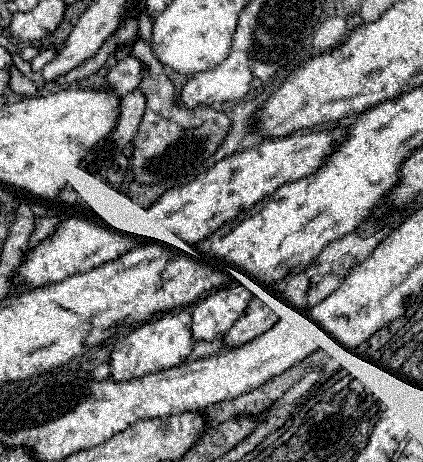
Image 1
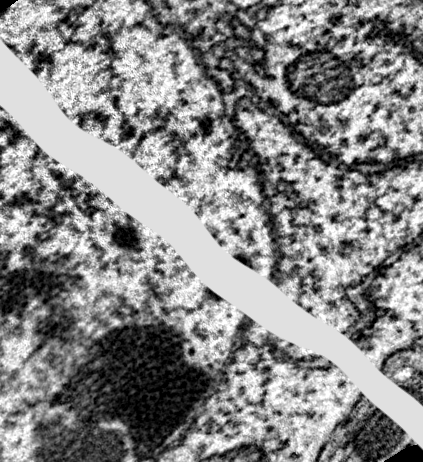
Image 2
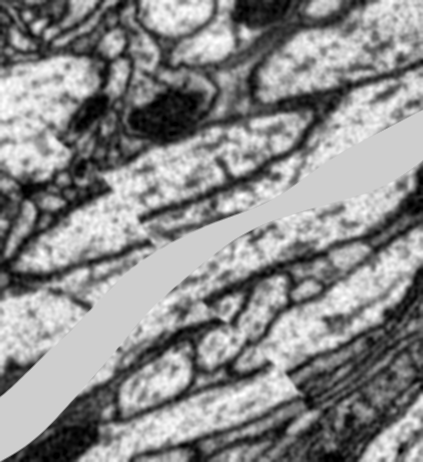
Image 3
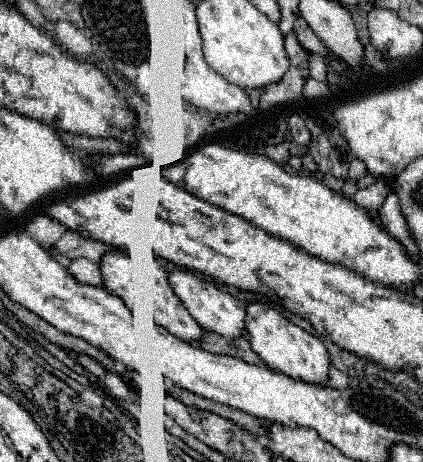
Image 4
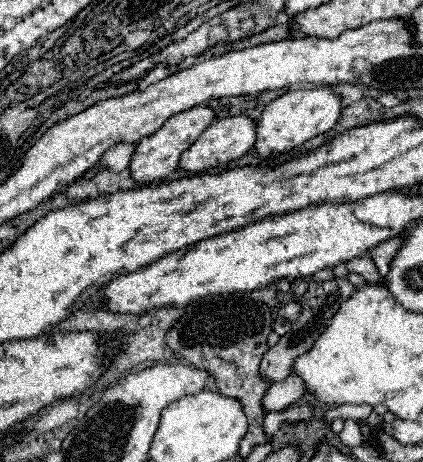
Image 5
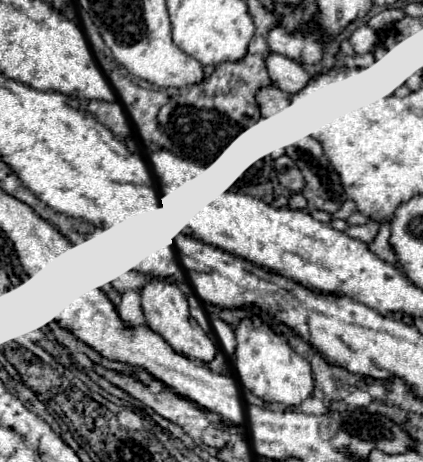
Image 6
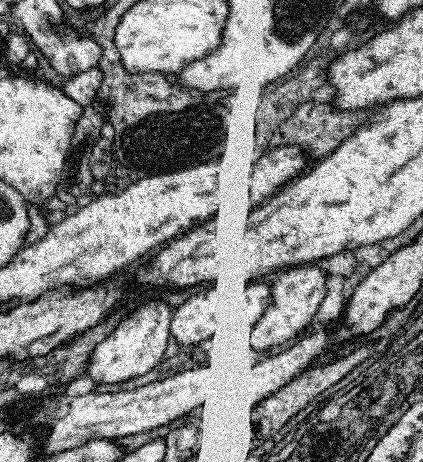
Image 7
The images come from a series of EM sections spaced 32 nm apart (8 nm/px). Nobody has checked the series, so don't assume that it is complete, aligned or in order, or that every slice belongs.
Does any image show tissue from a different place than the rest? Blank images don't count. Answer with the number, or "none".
2

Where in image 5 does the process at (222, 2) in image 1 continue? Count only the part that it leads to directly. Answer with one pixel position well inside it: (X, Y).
(202, 429)

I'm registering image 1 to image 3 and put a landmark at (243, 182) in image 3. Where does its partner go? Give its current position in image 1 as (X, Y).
(252, 208)

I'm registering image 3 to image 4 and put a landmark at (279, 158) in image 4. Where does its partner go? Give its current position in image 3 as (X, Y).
(127, 150)

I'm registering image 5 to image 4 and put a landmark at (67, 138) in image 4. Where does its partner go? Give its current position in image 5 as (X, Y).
(61, 325)

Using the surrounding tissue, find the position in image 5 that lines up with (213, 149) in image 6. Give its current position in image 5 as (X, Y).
(230, 310)

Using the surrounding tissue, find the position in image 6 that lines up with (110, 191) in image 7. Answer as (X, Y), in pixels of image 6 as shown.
(285, 205)

